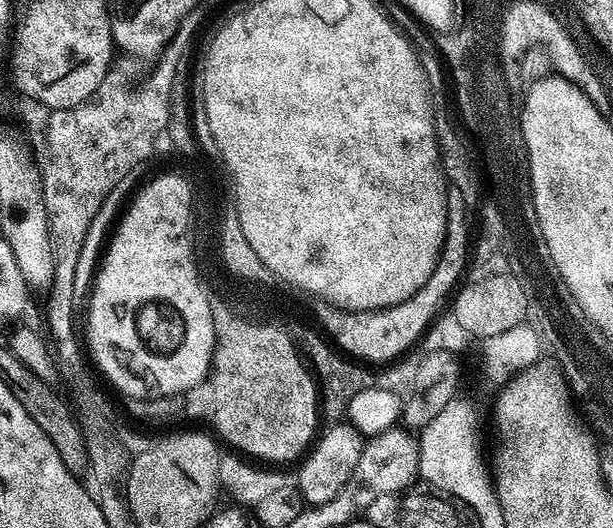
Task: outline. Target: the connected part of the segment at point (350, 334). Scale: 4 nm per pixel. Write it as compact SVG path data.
M457 194L448 197L448 219L444 243L436 261L434 272L430 272L430 280L414 292L402 304L387 306L381 310L343 310L337 306L321 305L320 322L323 333L330 339L336 350L343 352L349 359L359 360L364 364L370 362L392 362L399 354L404 354L424 334L424 329L439 315L439 305L444 290L452 285L453 279L460 273L464 256L464 228L461 218L461 199Z

